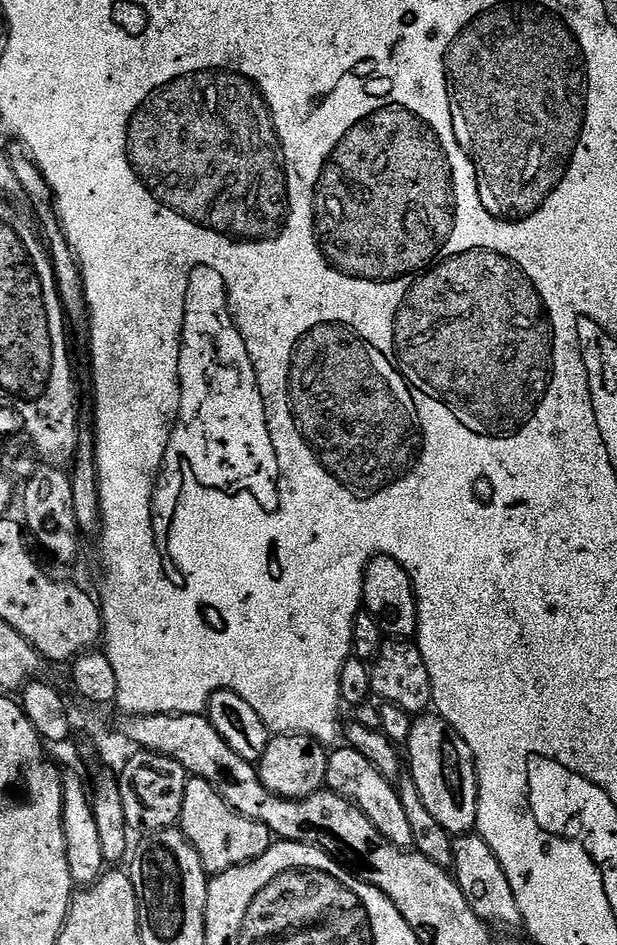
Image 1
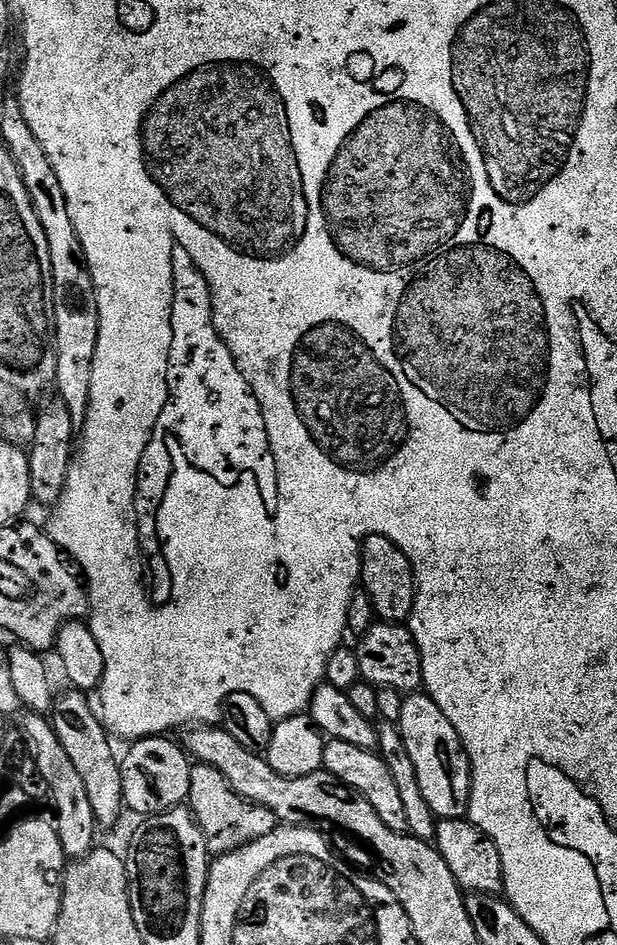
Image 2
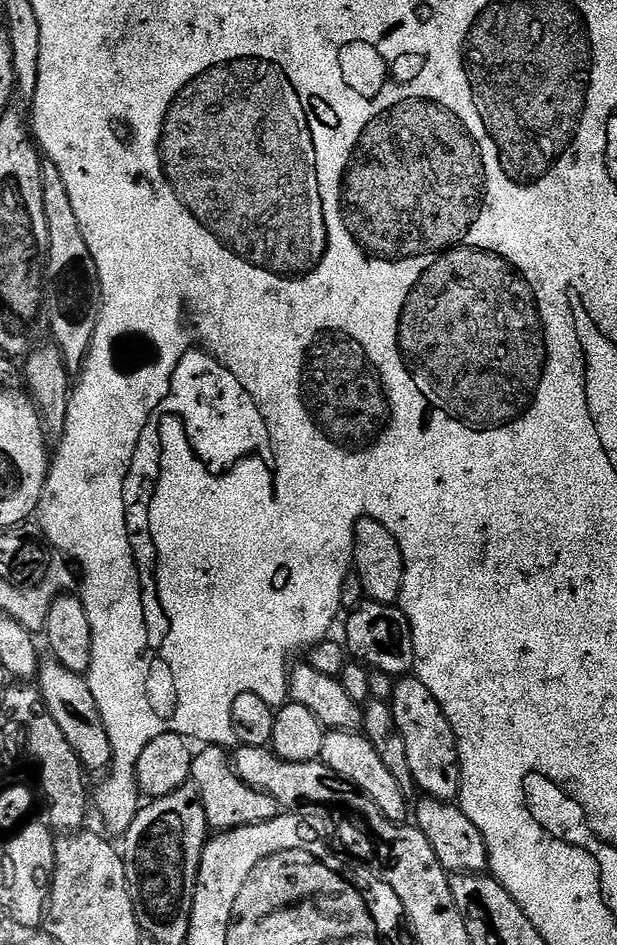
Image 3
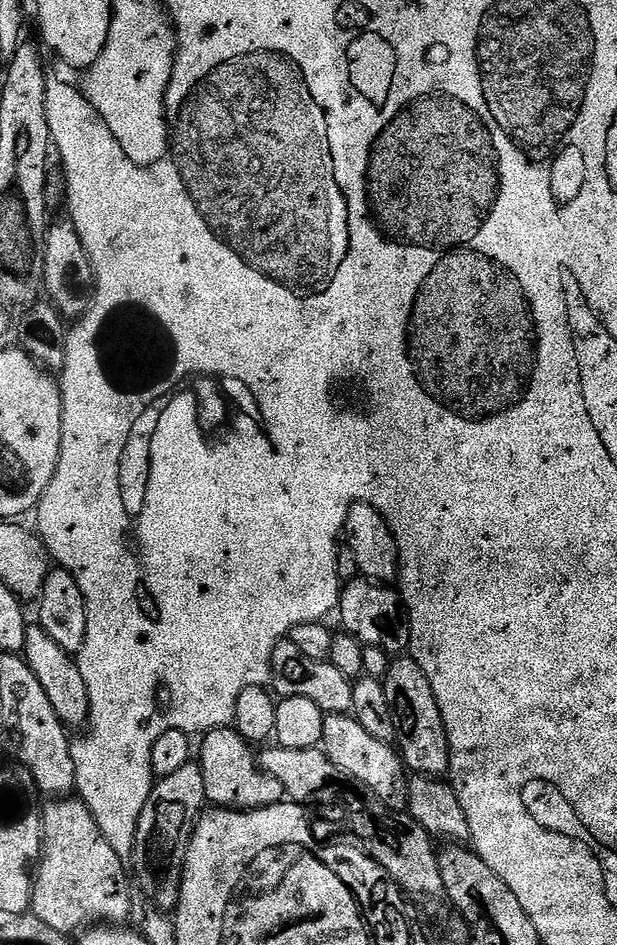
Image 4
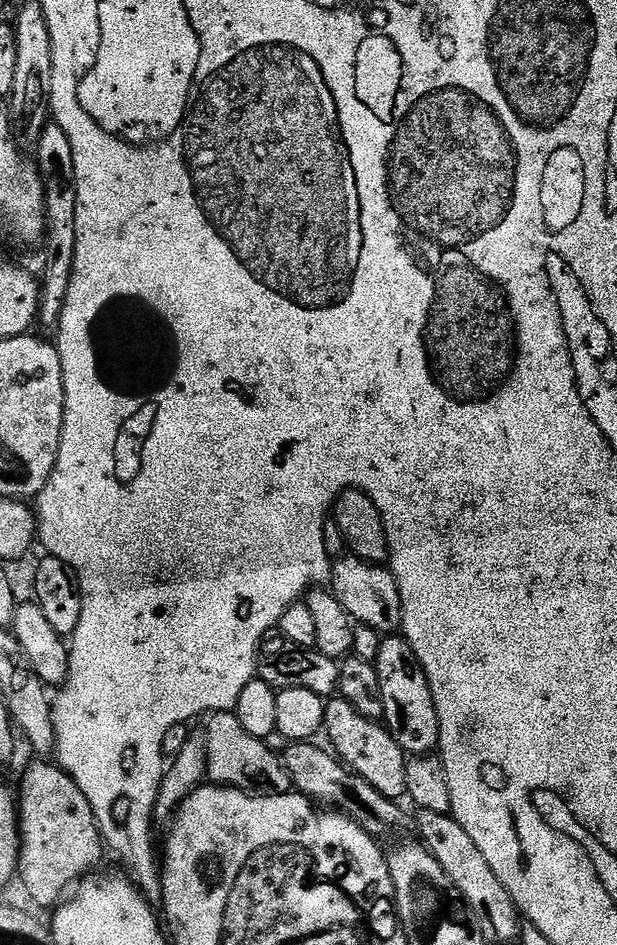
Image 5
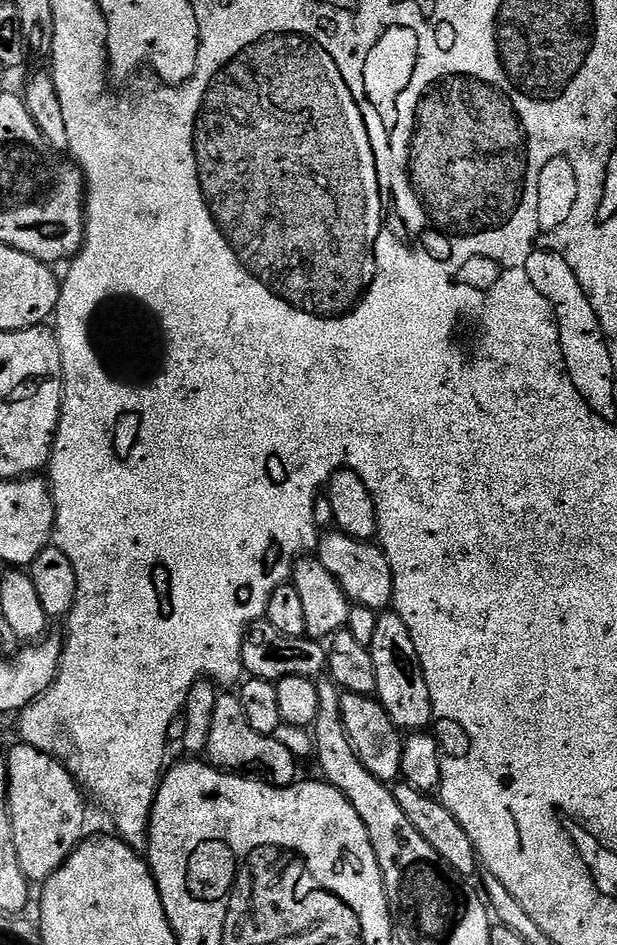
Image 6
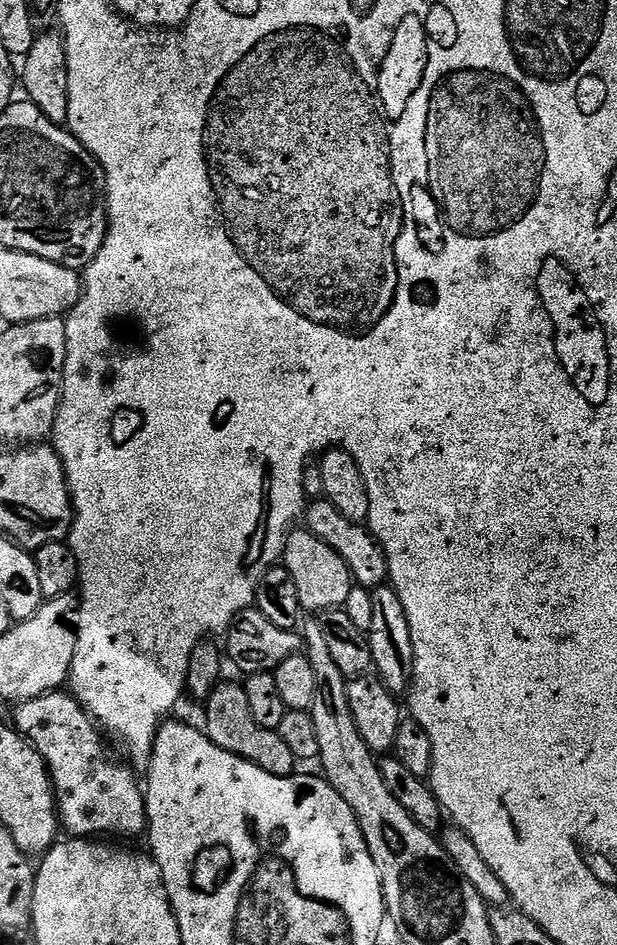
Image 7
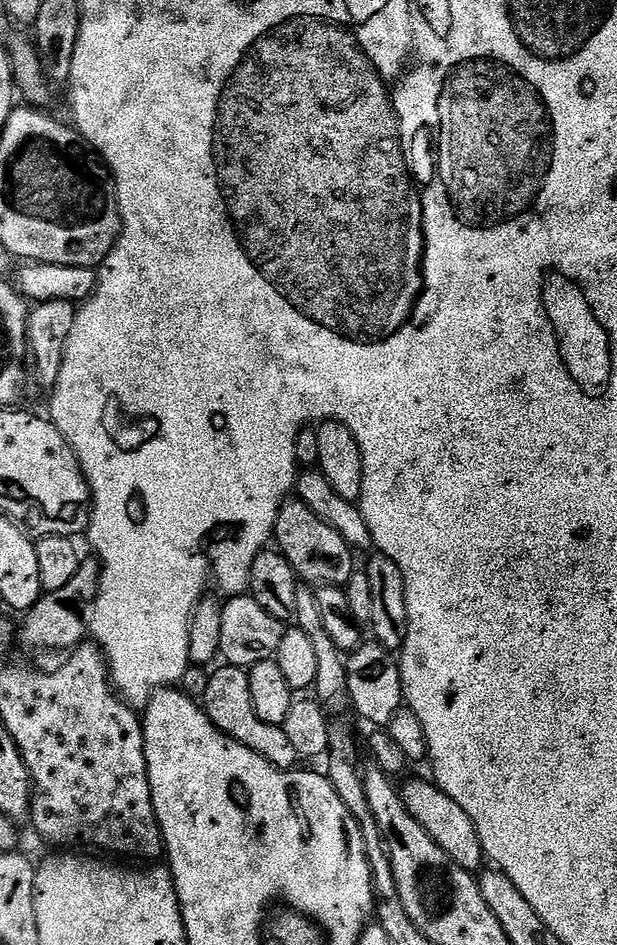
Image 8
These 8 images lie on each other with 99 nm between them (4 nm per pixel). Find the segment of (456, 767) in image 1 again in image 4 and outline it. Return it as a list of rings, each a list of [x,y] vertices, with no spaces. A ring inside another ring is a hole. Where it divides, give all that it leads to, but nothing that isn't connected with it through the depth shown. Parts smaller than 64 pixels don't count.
[[[397,655],[386,670],[383,681],[386,702],[390,705],[390,715],[394,717],[394,744],[405,769],[421,776],[443,777],[448,772],[450,762],[446,726],[442,722],[434,690],[430,690],[430,682],[426,682],[426,674],[422,674],[422,666],[418,666],[418,662],[414,662],[411,655]]]

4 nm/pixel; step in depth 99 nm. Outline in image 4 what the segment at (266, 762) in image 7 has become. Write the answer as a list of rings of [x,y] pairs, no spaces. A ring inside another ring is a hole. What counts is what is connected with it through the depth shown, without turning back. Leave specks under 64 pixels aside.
[[[235,727],[215,728],[213,732],[203,733],[201,740],[204,741],[200,744],[198,763],[202,770],[202,782],[206,782],[206,801],[209,805],[249,812],[251,808],[274,806],[285,799],[282,782],[278,782],[278,778],[274,778],[261,770],[253,745],[249,744],[247,740],[243,740],[236,732]]]

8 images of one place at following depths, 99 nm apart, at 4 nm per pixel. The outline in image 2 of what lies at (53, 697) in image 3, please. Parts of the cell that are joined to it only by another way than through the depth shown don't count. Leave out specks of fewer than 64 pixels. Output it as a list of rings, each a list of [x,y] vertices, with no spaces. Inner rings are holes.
[[[75,690],[57,695],[50,723],[70,762],[74,762],[78,775],[86,785],[86,795],[90,797],[90,806],[94,809],[97,825],[101,829],[112,828],[119,822],[120,812],[125,811],[121,765],[114,760],[110,752],[110,733],[104,727],[103,719],[94,711],[93,705],[92,708],[88,705],[88,700],[89,697],[85,693]]]

